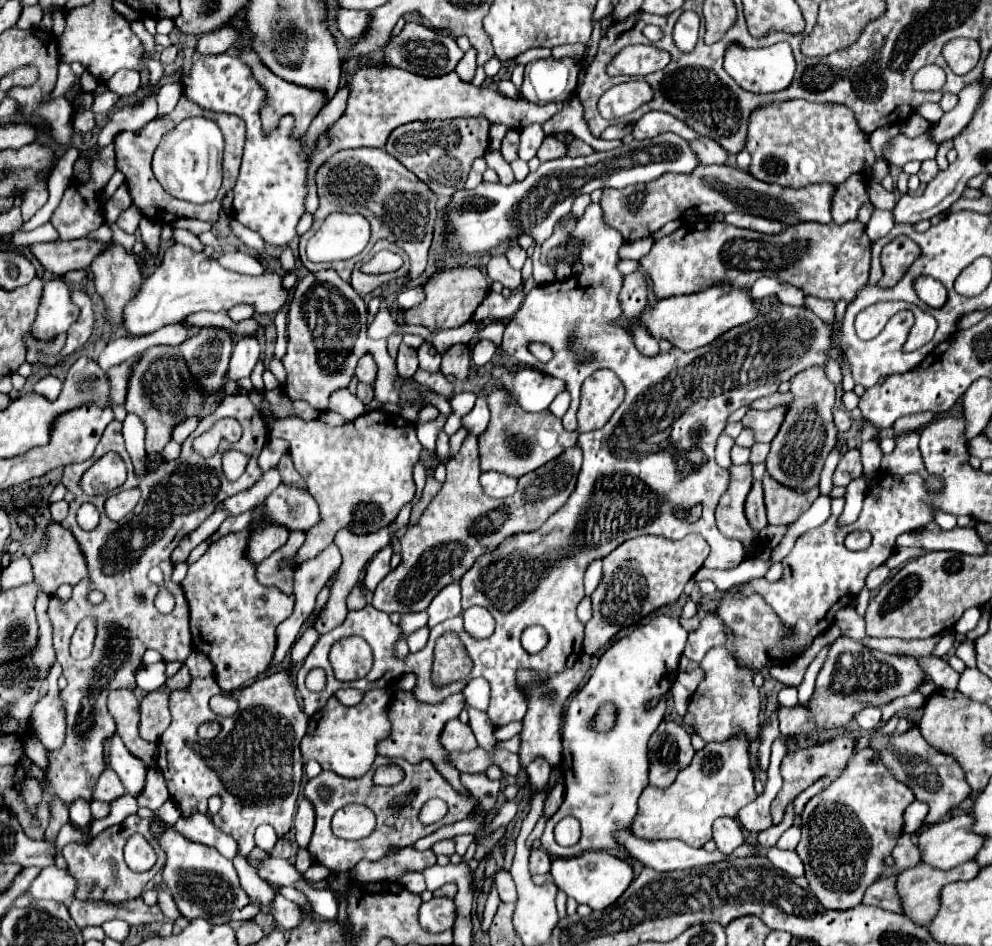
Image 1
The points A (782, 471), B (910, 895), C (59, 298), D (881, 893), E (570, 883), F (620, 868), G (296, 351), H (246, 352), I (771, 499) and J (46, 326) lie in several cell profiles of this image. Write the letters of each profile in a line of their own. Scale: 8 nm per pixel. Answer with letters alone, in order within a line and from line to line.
A
B
C J
D
E F
G
H
I

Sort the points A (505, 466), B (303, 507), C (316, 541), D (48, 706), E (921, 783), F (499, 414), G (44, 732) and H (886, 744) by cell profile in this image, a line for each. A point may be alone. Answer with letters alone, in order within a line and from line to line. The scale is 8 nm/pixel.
A F
B
C
D G
E H

